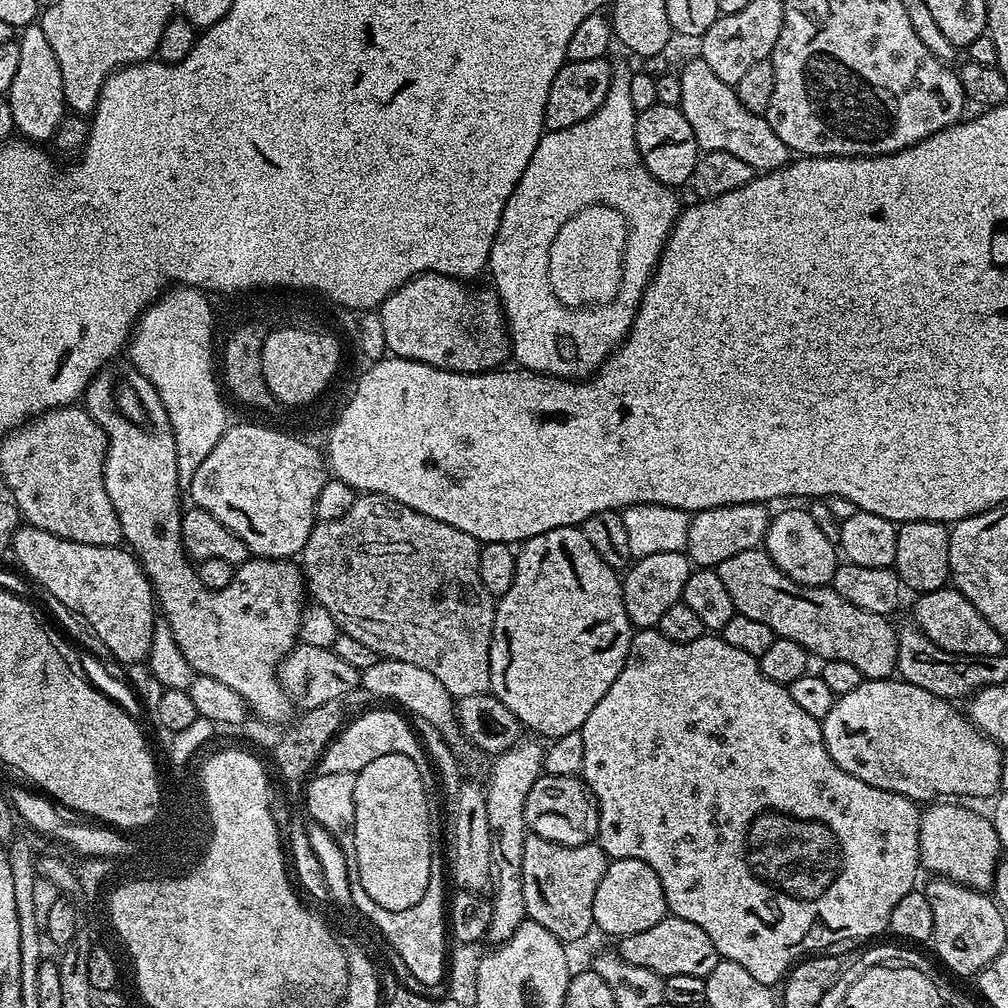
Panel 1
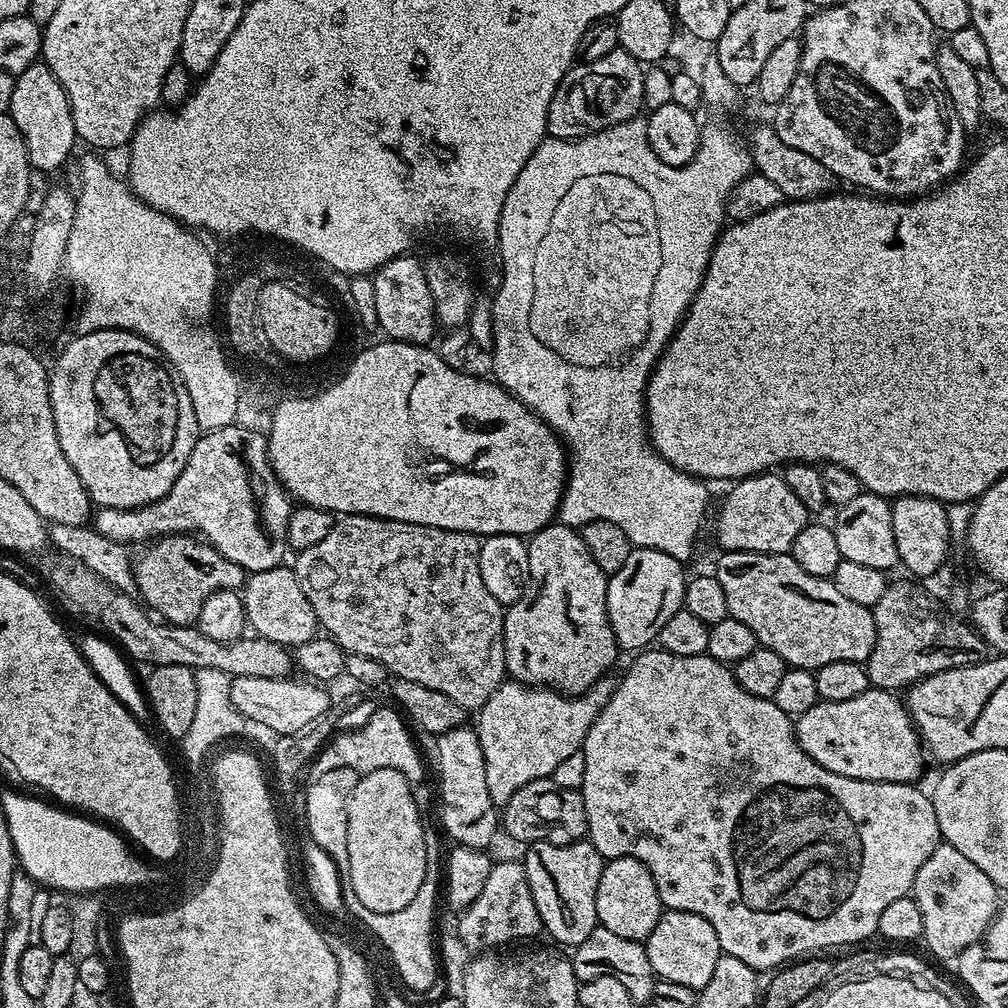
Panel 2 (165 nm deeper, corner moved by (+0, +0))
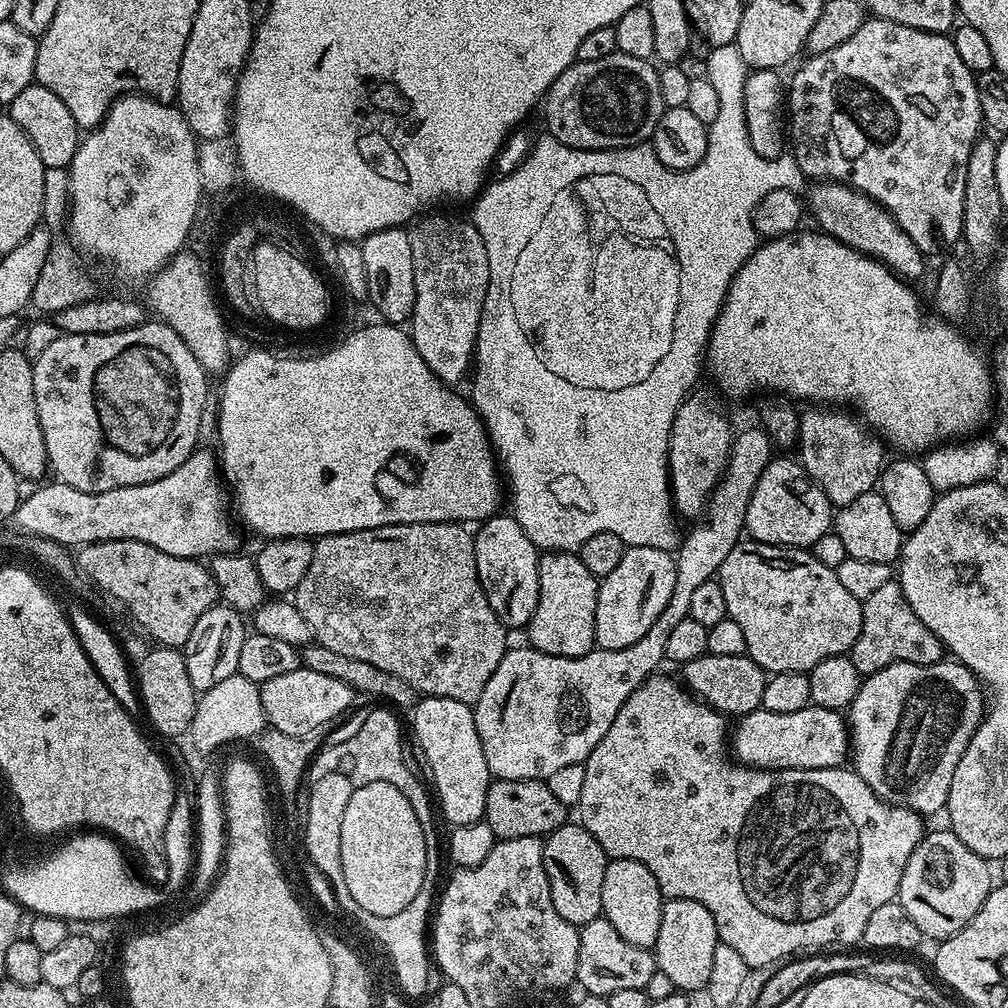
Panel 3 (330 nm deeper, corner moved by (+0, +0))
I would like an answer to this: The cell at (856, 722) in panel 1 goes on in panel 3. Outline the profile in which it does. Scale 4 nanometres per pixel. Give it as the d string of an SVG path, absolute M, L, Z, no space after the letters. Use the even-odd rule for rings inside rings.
M809 706L794 714L774 714L759 707L739 717L737 724L730 736L730 752L750 768L839 768L850 756L848 721L829 708Z

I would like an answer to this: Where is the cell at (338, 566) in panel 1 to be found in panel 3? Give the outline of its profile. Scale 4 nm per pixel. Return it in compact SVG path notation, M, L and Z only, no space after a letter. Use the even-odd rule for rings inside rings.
M426 522L425 524L387 524L366 530L343 532L333 536L321 536L312 545L314 558L310 558L310 566L306 569L306 578L298 582L294 593L294 603L302 617L309 623L315 636L315 643L334 650L337 654L346 654L346 658L358 658L358 662L370 662L370 666L378 666L378 670L386 670L386 674L394 674L402 678L417 693L424 696L441 696L454 698L463 704L475 705L482 698L482 690L486 690L486 682L490 682L490 674L498 670L504 653L510 647L509 633L504 624L494 614L486 594L482 590L482 582L478 578L478 566L474 562L474 536L463 524L447 524L446 522Z

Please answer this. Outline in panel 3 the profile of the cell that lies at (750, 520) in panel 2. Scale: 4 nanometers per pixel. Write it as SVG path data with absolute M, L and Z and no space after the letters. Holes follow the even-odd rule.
M784 454L777 455L769 461L766 470L762 470L762 478L758 478L754 494L750 494L744 527L751 539L763 544L811 549L822 534L833 531L834 506L830 498L826 498L822 486L812 481L799 459L787 458Z

